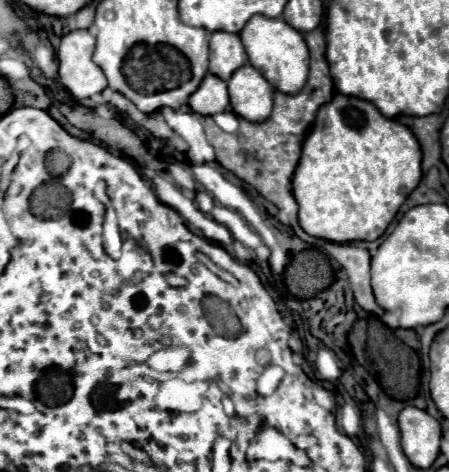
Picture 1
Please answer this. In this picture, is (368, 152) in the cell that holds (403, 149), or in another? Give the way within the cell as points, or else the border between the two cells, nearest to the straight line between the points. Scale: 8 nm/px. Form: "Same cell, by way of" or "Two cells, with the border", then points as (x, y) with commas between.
Same cell, by way of (388, 157)

